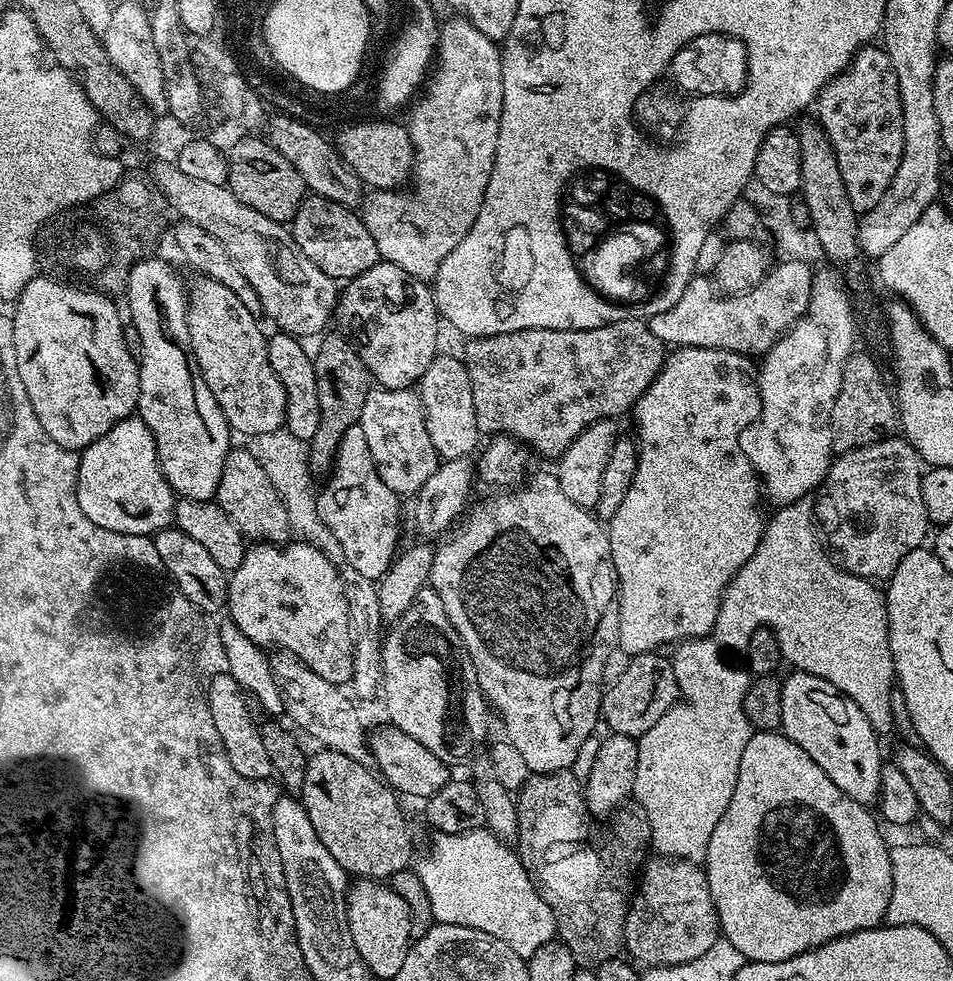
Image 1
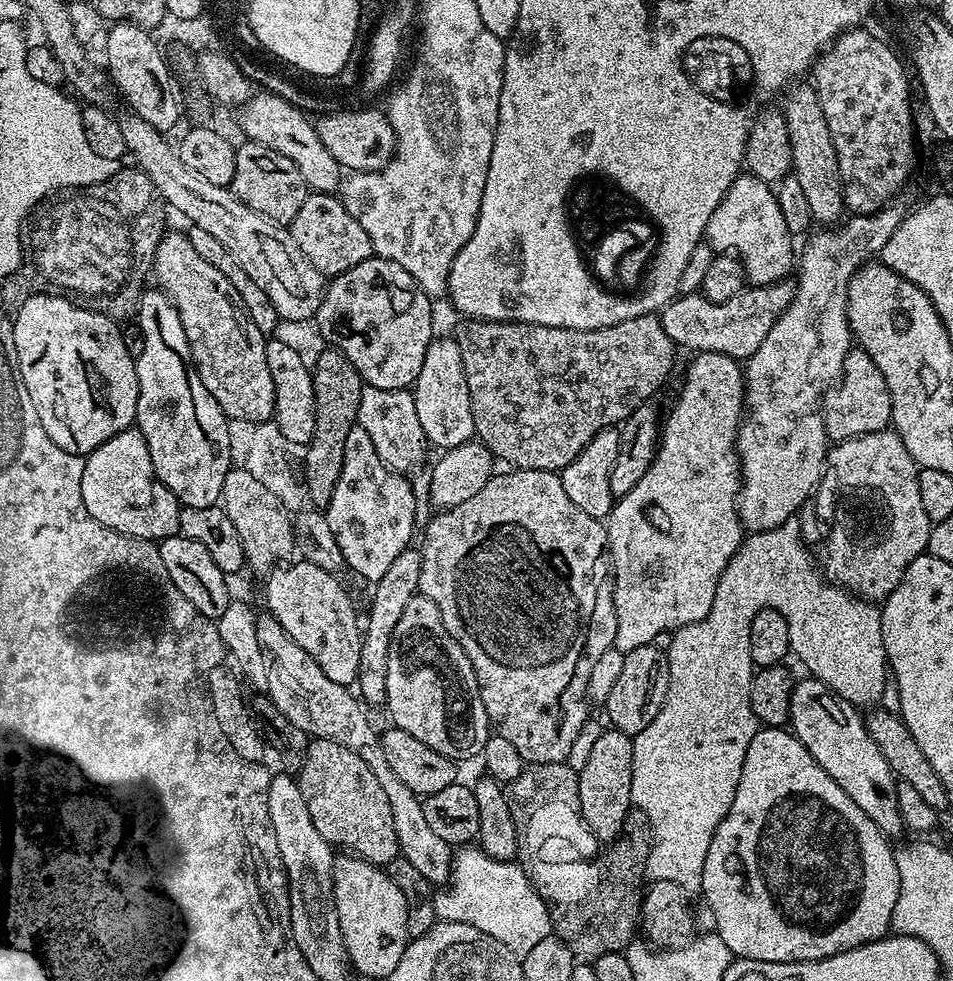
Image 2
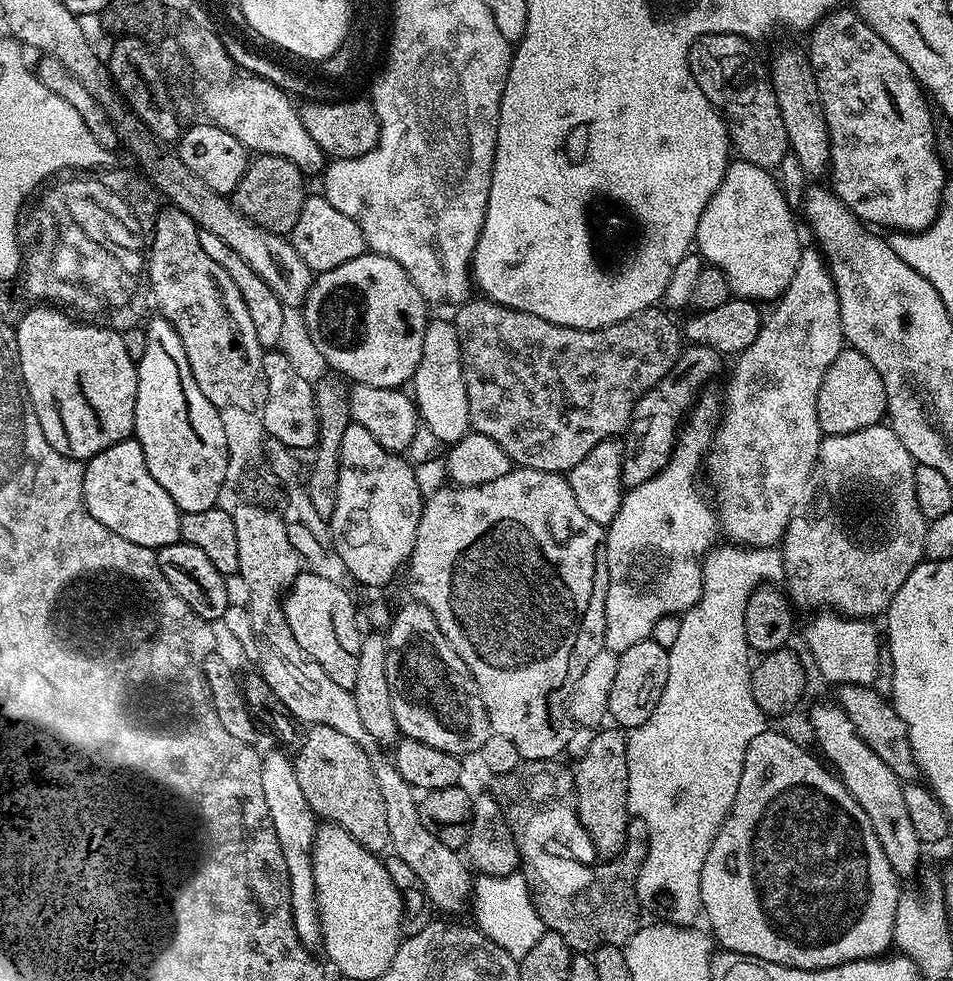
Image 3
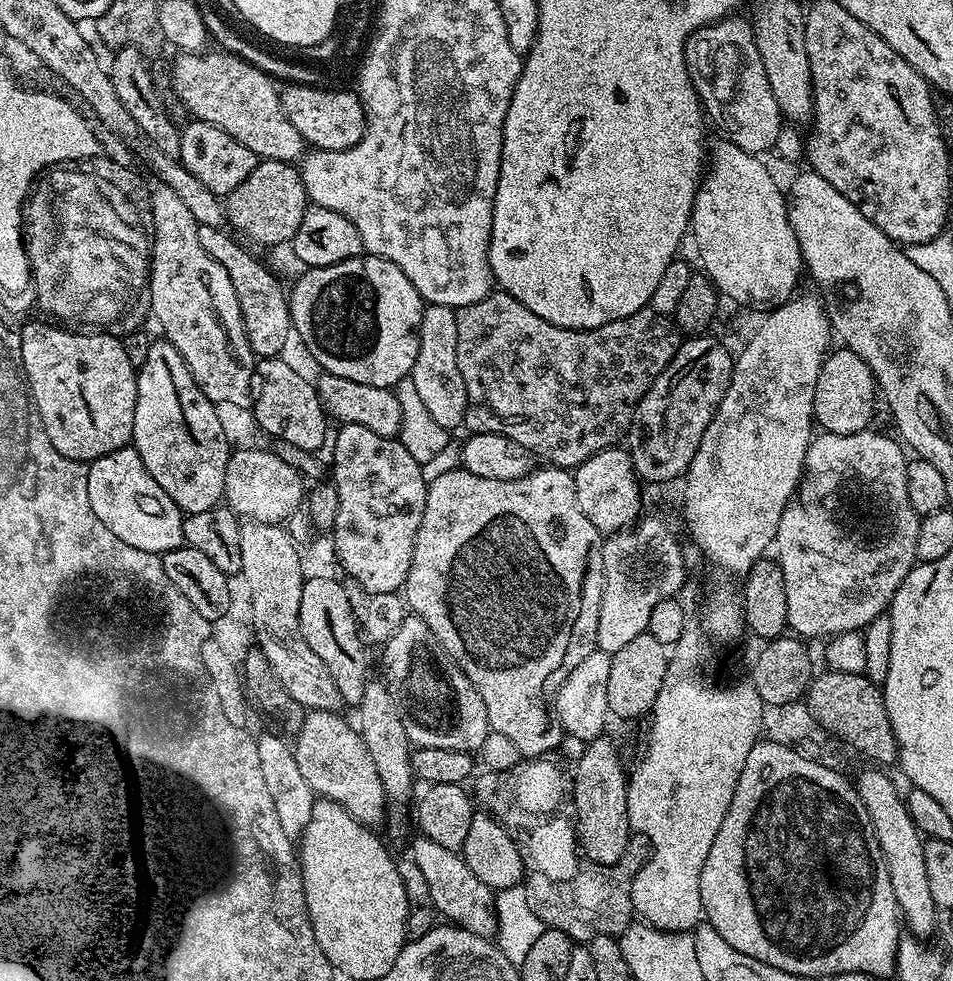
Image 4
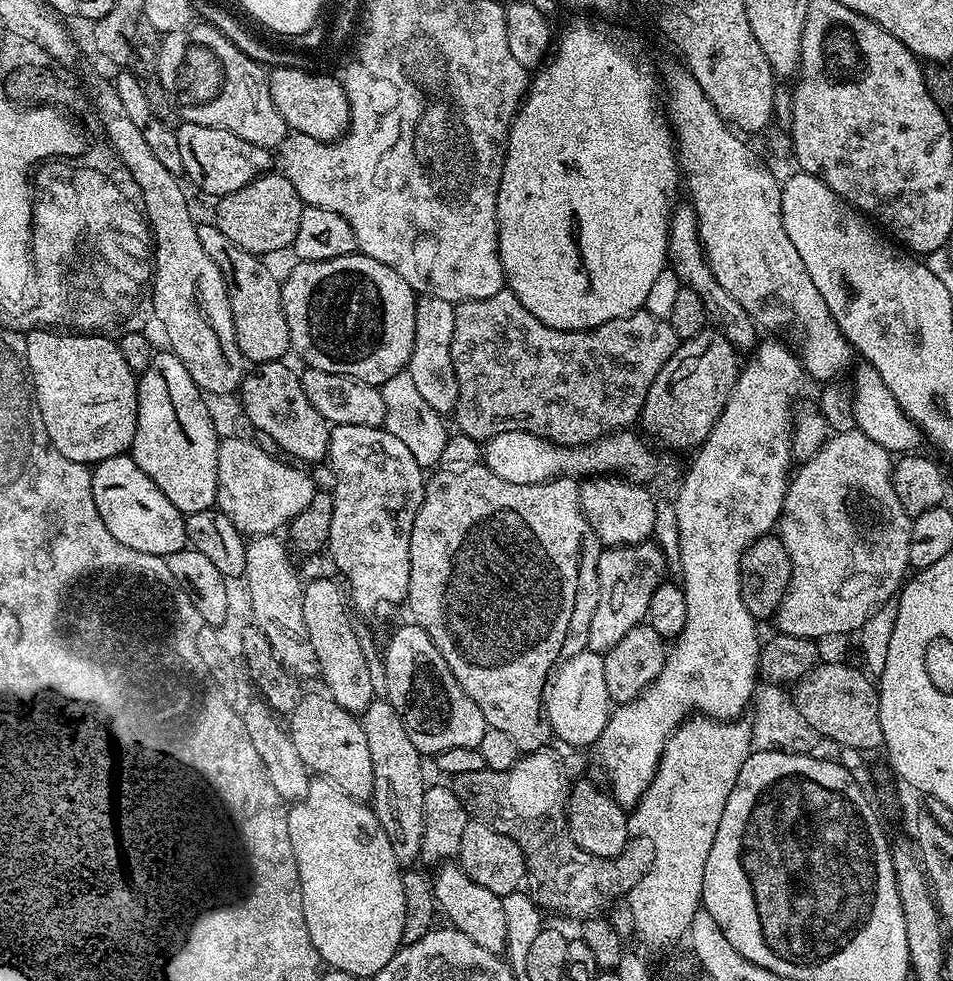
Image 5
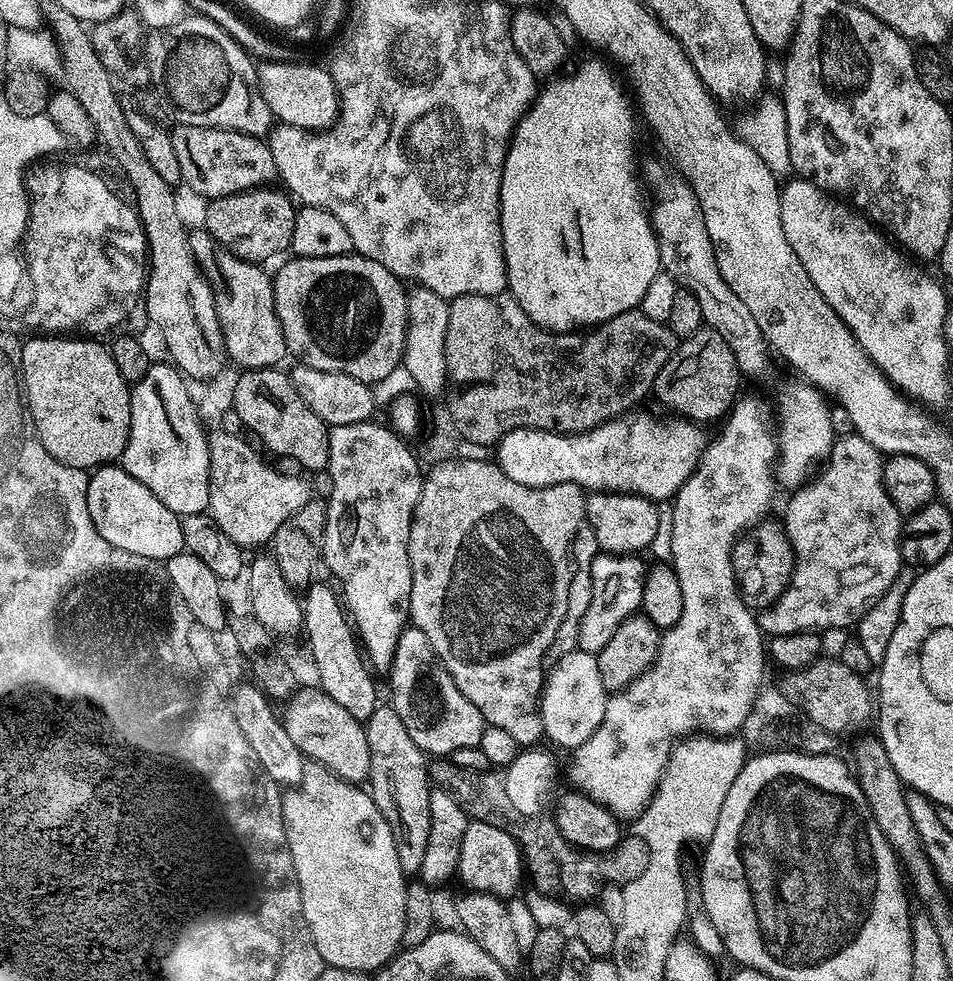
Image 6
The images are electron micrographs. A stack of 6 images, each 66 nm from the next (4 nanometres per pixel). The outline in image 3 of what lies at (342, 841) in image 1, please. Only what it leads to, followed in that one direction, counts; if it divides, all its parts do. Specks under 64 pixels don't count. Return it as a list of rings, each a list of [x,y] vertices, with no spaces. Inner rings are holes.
[[[317,724],[307,729],[303,744],[294,756],[298,782],[306,794],[309,808],[321,821],[336,824],[346,830],[362,847],[377,854],[391,845],[390,826],[386,822],[386,802],[374,778],[370,758],[346,734]]]

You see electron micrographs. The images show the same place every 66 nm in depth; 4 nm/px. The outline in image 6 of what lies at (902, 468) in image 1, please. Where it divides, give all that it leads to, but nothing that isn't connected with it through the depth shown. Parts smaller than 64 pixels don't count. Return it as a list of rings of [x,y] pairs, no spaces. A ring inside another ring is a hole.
[[[855,434],[839,437],[839,439],[833,443],[832,452],[828,455],[826,465],[823,467],[822,473],[824,472],[824,474],[789,495],[792,497],[788,500],[788,509],[784,512],[782,523],[785,529],[790,530],[792,549],[796,555],[796,565],[792,571],[792,583],[788,585],[788,589],[786,589],[771,606],[765,607],[763,611],[761,611],[764,613],[759,613],[758,623],[761,633],[763,633],[765,637],[771,638],[774,636],[785,636],[786,634],[798,634],[799,632],[815,632],[817,630],[825,630],[824,628],[849,627],[849,629],[851,629],[858,620],[863,618],[868,608],[874,606],[889,590],[891,583],[894,582],[902,567],[902,561],[900,559],[902,514],[894,506],[894,502],[890,502],[890,494],[886,494],[886,486],[884,485],[884,462],[885,457],[882,453],[874,446],[870,446],[870,442],[866,442],[862,437]]]

